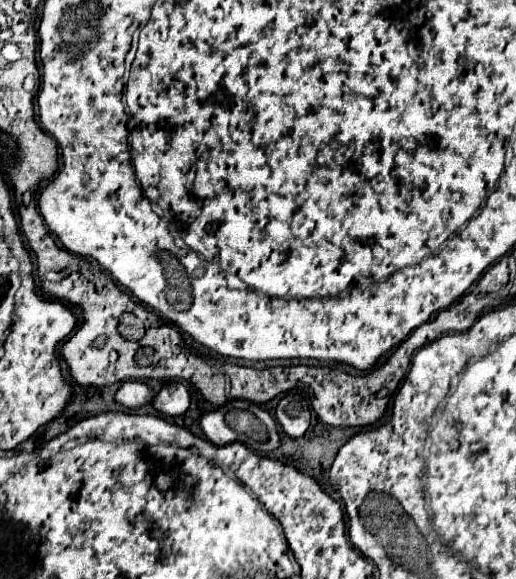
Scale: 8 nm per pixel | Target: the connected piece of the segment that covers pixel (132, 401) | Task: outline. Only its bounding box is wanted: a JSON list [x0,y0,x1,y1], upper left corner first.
[114,381,154,409]

